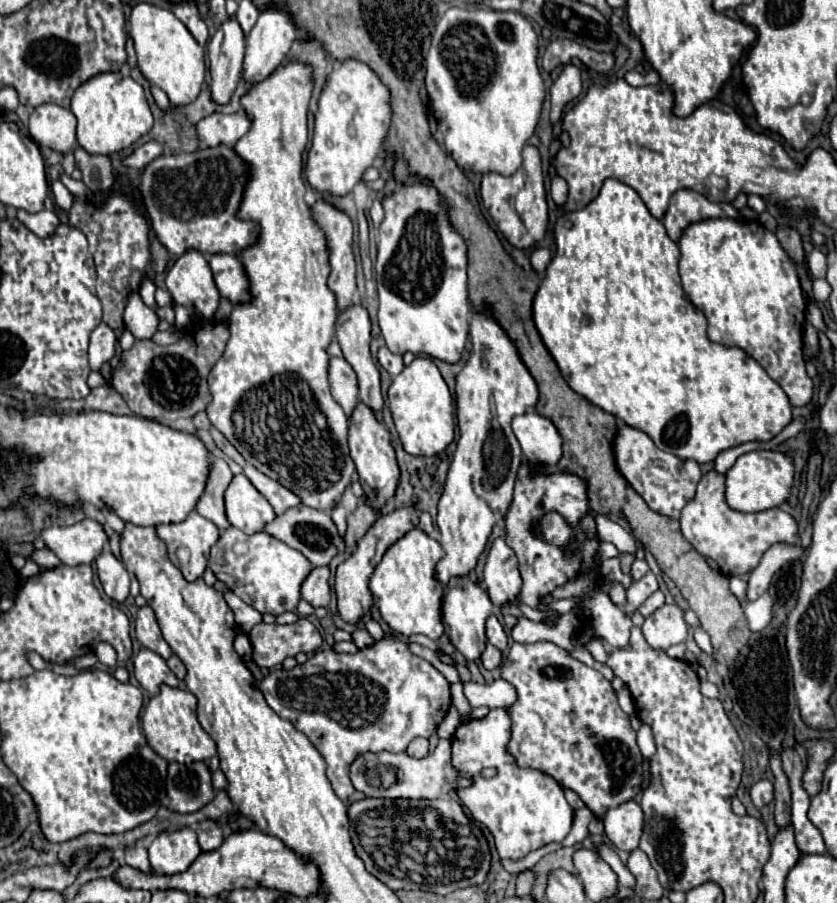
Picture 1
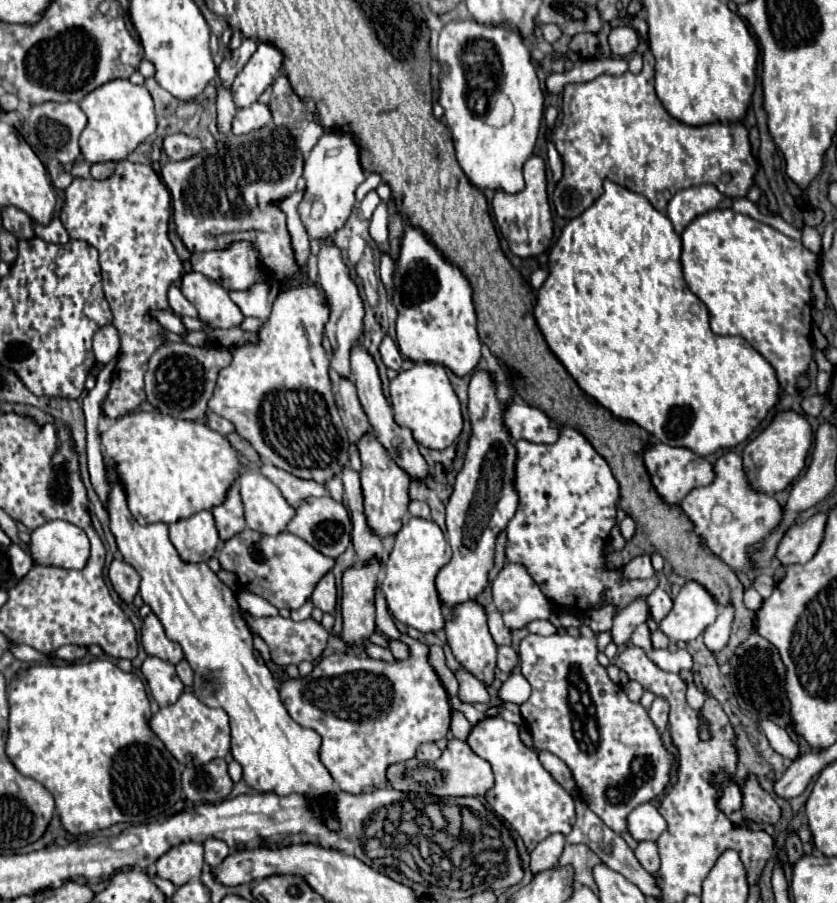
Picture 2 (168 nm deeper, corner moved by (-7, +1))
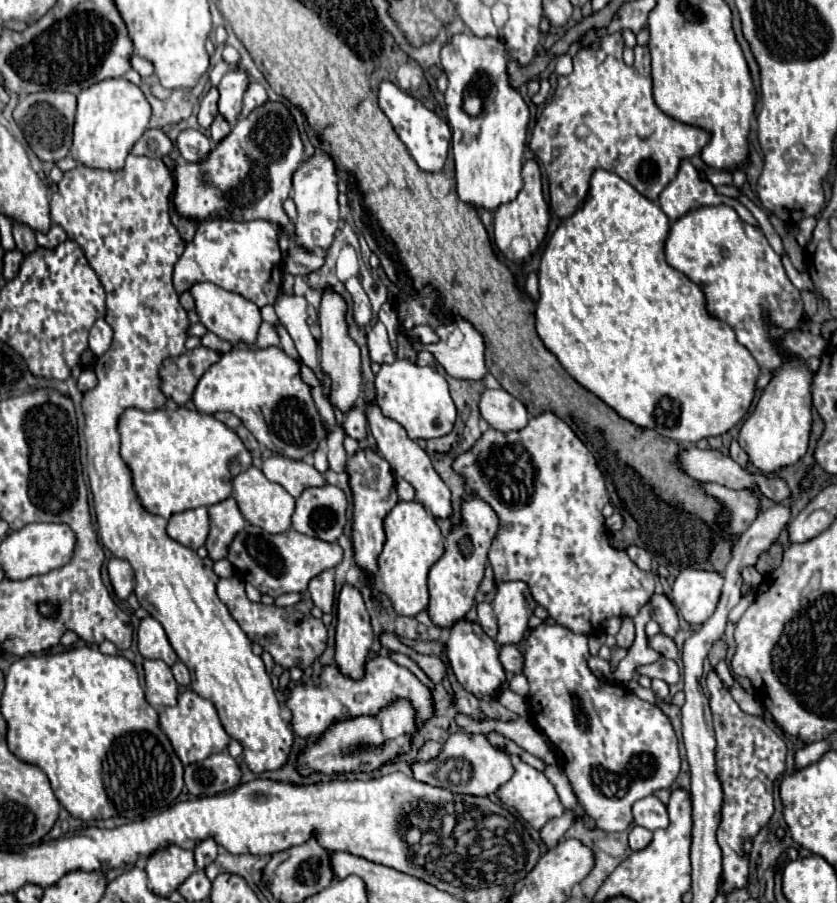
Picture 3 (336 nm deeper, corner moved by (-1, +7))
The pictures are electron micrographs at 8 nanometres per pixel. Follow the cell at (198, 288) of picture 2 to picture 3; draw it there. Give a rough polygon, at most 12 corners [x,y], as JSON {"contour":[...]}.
{"contour":[[194,285],[196,313],[232,345],[254,345],[256,303],[218,285]]}

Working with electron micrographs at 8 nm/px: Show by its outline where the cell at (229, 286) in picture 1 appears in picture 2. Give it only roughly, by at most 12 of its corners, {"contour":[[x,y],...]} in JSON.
{"contour":[[258,281],[230,299],[248,317],[268,319],[276,281]]}

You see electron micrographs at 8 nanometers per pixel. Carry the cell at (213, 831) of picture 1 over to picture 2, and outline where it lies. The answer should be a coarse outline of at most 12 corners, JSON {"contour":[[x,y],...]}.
{"contour":[[206,839],[204,861],[216,865],[230,851],[224,841]]}

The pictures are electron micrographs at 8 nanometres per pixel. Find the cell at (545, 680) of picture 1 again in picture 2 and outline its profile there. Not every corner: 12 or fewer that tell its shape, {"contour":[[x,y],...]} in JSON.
{"contour":[[594,633],[528,635],[520,715],[612,831],[668,785]]}

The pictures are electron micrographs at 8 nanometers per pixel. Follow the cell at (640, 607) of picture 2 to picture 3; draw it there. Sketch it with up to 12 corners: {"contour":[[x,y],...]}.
{"contour":[[622,619],[616,641],[618,647],[630,649],[634,641],[634,623]]}

